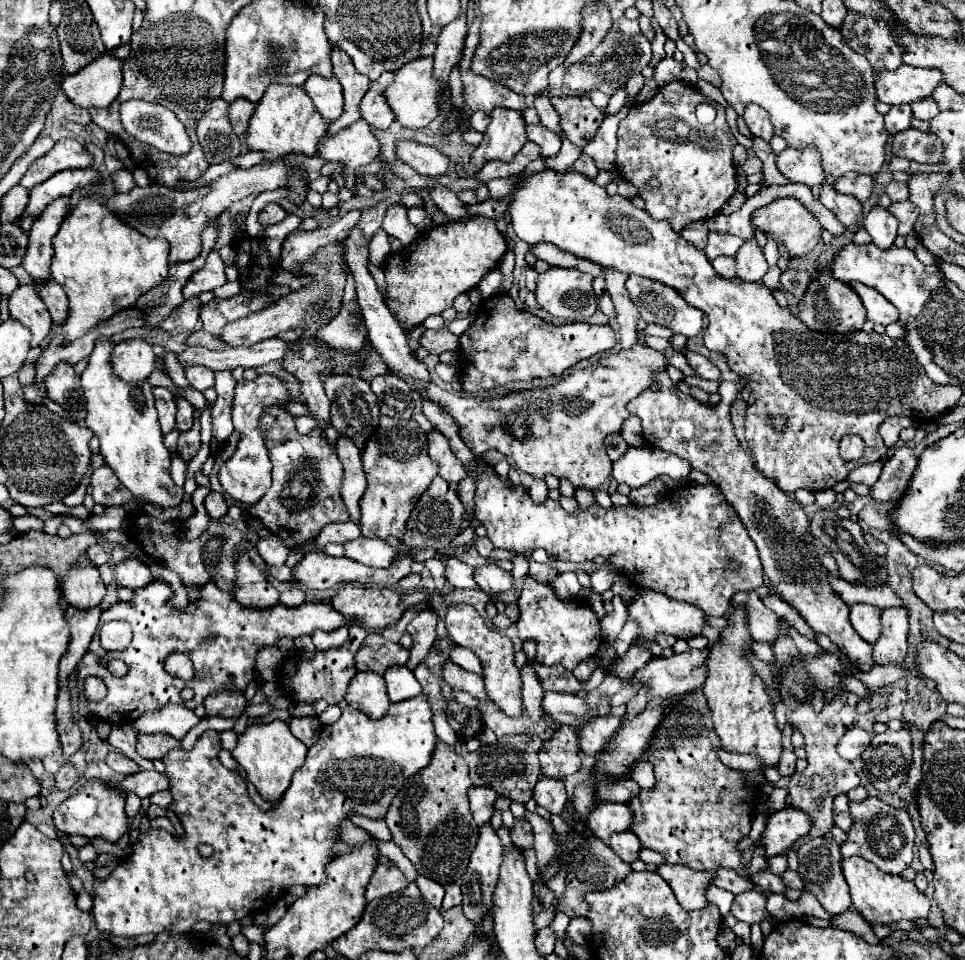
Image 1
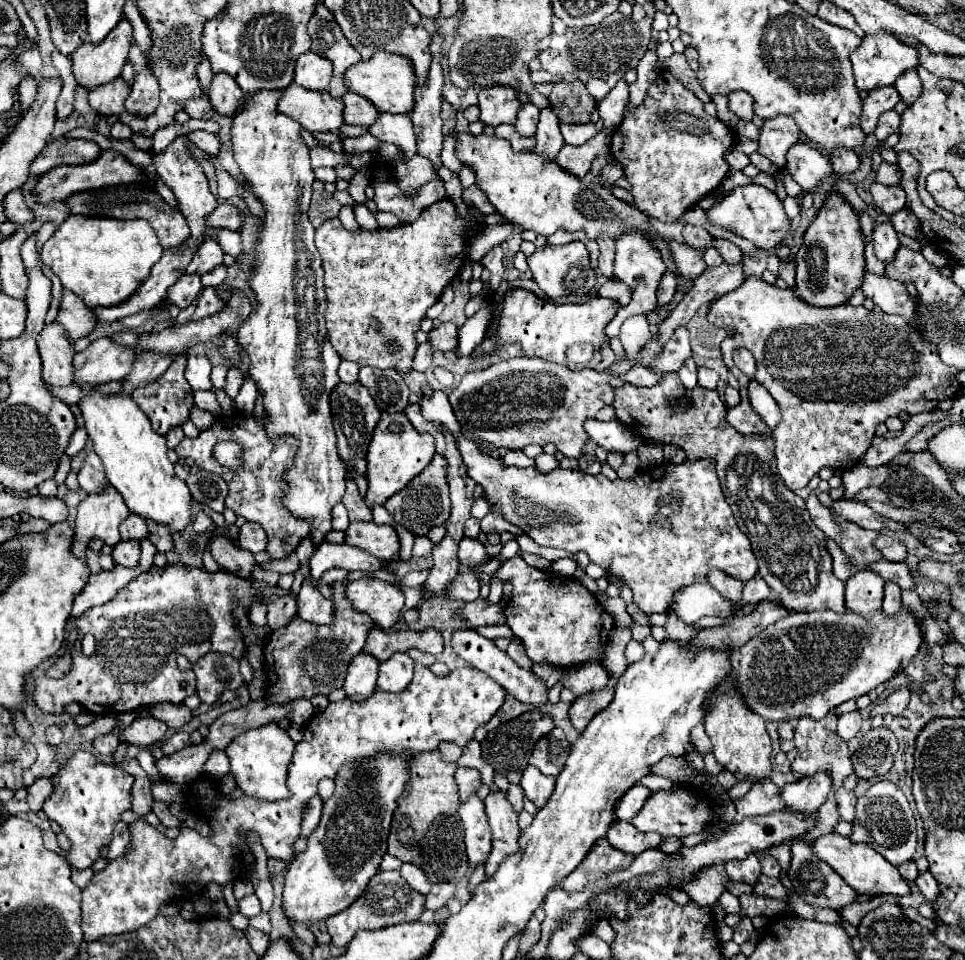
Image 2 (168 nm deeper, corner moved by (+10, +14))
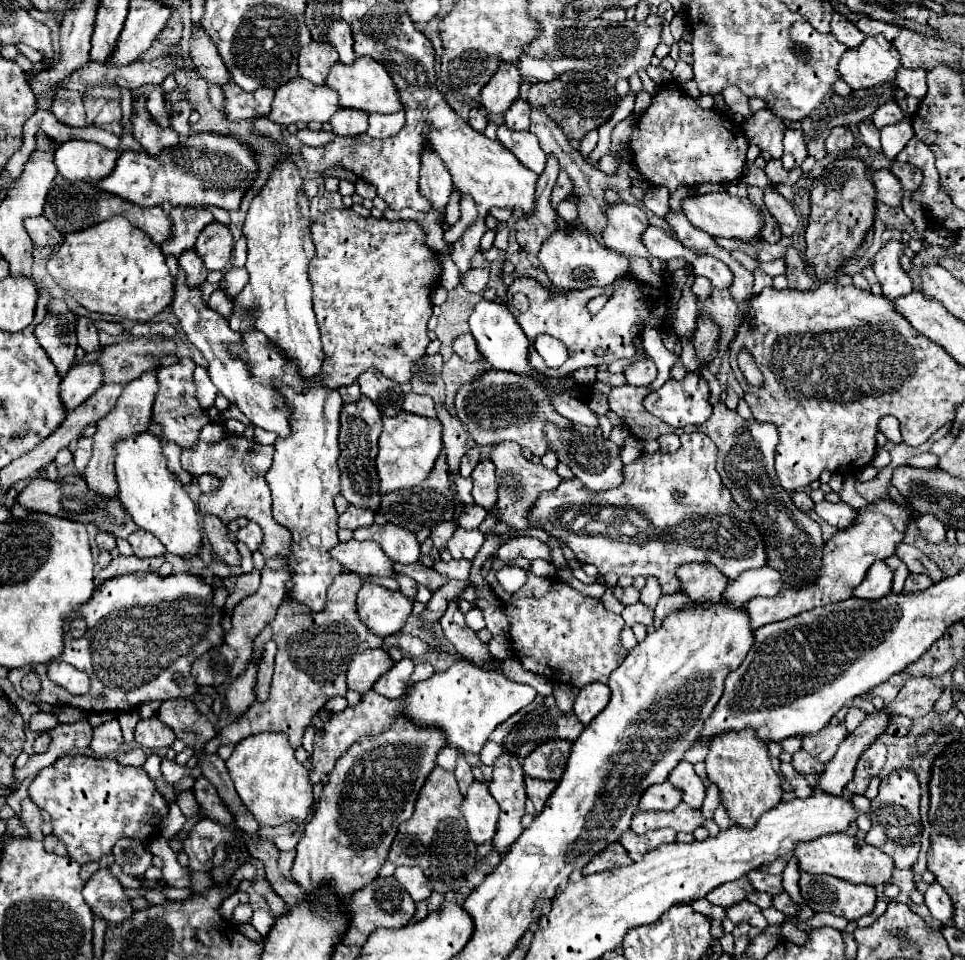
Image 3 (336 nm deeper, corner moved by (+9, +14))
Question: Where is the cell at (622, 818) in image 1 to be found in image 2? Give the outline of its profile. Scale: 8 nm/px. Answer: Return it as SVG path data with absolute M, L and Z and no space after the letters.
M636 784L632 790L628 790L628 794L624 794L624 802L620 802L620 810L616 810L616 818L624 822L632 822L632 818L640 812L640 808L646 804L650 794L652 794L650 788Z

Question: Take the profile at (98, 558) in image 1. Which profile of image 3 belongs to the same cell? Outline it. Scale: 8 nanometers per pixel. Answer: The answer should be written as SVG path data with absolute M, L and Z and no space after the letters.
M99 532L95 538L99 550L113 550L115 548L115 536L109 532Z

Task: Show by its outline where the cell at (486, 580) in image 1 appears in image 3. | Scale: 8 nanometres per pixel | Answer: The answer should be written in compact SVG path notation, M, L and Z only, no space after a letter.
M457 528L453 538L447 542L447 550L451 552L453 558L473 560L483 542L485 542L485 536L479 530L461 530L461 528Z

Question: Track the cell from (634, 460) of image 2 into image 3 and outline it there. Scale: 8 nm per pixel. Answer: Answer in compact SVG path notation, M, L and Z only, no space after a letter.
M637 440L638 444L626 444L623 446L623 450L621 450L621 462L623 464L631 464L635 458L639 458L641 456L641 452L643 452L643 446L640 444L640 440Z

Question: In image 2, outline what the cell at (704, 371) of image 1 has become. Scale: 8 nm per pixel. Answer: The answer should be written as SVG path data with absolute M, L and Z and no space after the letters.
M680 326L674 330L674 334L664 344L664 348L658 352L658 356L648 364L648 368L654 374L678 372L680 366L684 364L684 360L690 356L692 356L692 350L690 350L690 342L688 342L688 330L684 326Z

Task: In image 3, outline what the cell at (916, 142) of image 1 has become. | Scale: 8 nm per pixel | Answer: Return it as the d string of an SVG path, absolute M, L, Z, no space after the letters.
M889 102L885 106L879 106L875 110L875 114L871 116L873 124L877 128L883 128L883 126L889 126L889 124L897 124L903 120L903 114L901 114L901 108L895 104L895 102Z

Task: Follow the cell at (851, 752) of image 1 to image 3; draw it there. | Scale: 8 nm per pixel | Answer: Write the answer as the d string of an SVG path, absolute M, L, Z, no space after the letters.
M849 708L849 712L847 712L847 716L845 716L845 726L847 726L847 732L851 734L863 720L865 720L865 712L863 710L859 710L859 708Z

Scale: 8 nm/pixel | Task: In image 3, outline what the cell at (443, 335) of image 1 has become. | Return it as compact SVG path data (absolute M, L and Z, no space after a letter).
M461 334L453 340L453 352L459 354L463 360L467 362L475 362L475 360L481 360L481 354L477 352L477 346L473 342L473 336L471 334Z

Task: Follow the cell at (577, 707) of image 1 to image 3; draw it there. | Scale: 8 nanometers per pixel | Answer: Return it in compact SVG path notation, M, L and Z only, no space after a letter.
M449 604L447 612L443 614L443 618L439 620L445 638L453 644L453 648L469 662L473 662L475 666L483 668L483 670L493 670L499 672L501 670L501 660L493 658L487 644L481 642L477 638L477 632L471 630L465 620L461 610L457 608L457 604Z

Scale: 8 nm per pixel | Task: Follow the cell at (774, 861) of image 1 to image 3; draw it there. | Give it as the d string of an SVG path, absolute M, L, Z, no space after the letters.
M791 856L791 858L789 858L789 862L787 862L787 866L785 866L785 872L783 872L783 888L785 888L785 892L787 892L795 902L801 902L801 904L803 904L797 882L799 882L797 858L795 858L795 856Z

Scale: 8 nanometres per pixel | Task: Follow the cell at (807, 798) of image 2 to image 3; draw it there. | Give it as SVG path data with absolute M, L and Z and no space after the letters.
M885 712L869 714L865 722L851 732L839 746L837 754L831 758L831 762L825 766L825 772L819 774L817 786L813 788L815 792L825 792L825 794L837 794L841 796L845 784L853 778L853 770L857 764L857 758L861 752L879 736L885 732L889 722L889 716Z

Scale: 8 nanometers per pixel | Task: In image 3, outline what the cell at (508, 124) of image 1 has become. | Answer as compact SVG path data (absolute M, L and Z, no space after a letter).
M501 62L497 74L481 90L481 106L487 110L489 116L503 114L519 98L519 84L521 74L517 66Z

